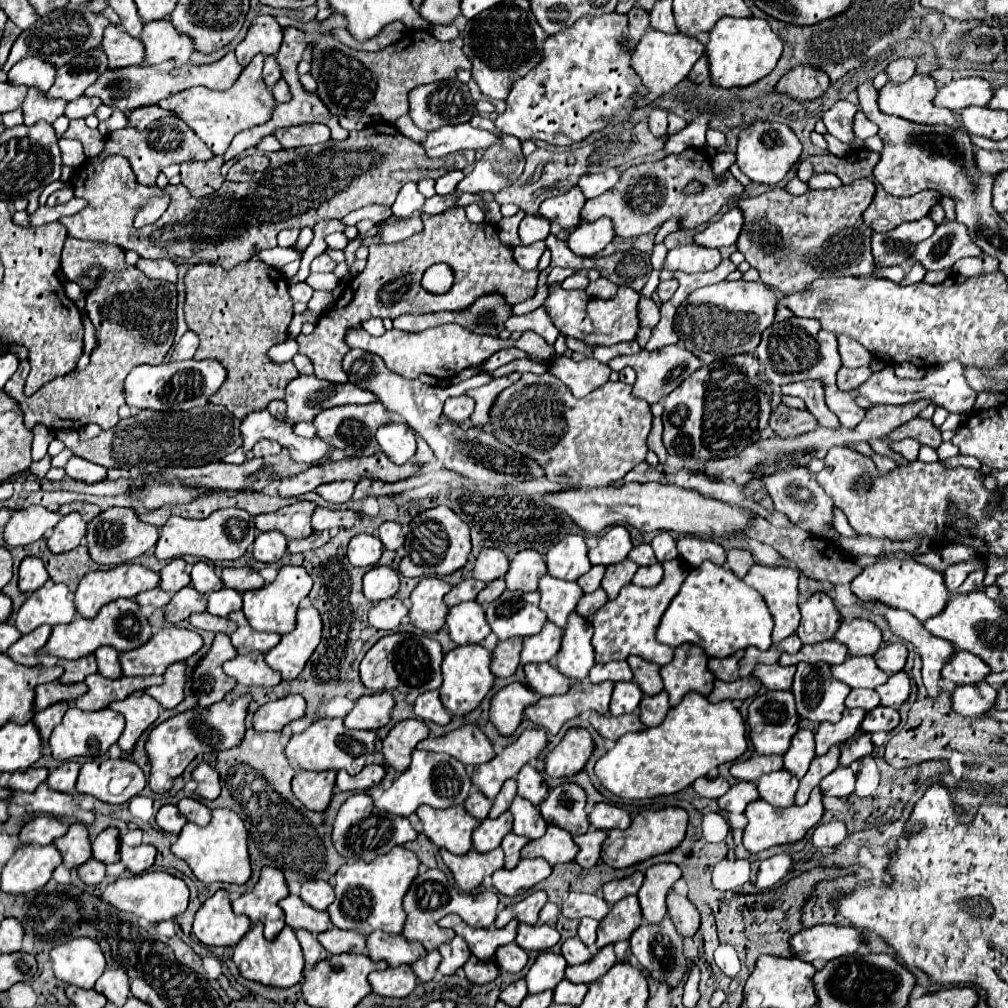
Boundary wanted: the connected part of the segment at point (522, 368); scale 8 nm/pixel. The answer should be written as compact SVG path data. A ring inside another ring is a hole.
M516 359L516 361L512 361L512 363L508 363L508 365L500 367L500 369L496 369L496 371L492 373L492 377L502 377L502 375L508 375L508 373L512 373L512 371L520 371L520 373L530 371L530 373L538 373L538 375L540 375L540 373L546 373L548 367L542 365L542 363L536 363L536 361L532 361L532 359Z

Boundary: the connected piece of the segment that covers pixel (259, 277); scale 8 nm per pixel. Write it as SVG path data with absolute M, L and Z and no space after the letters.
M250 259L246 263L240 263L232 271L222 271L222 267L214 265L194 265L186 275L186 321L188 327L200 337L200 347L194 355L194 359L218 359L228 369L226 383L218 389L214 399L210 403L224 405L230 413L234 413L238 419L242 419L246 413L254 409L264 409L272 399L282 399L284 387L294 375L298 375L298 369L294 363L282 363L276 365L268 359L268 349L276 343L282 343L286 339L286 329L292 319L292 297L288 293L288 281L286 277L266 265L260 259Z

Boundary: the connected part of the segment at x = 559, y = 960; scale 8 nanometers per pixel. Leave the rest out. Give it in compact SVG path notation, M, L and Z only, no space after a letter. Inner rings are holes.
M552 951L540 953L526 975L528 993L540 993L546 989L554 989L564 979L566 967L568 963L562 955L552 953Z

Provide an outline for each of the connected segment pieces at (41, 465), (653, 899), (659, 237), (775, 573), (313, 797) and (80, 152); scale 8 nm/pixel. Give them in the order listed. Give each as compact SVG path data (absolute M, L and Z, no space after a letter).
M44 455L44 459L40 459L40 461L34 461L34 463L30 465L28 473L30 473L34 479L36 479L36 477L44 477L44 475L48 473L48 469L52 467L50 463L52 463L52 457L50 457L50 455Z
M656 863L646 871L638 901L648 923L660 923L666 915L666 895L676 879L680 879L680 867L676 863Z
M669 219L666 221L655 236L655 244L662 243L664 241L664 237L668 235L668 233L672 233L672 231L676 231L678 229L678 221L676 219Z
M754 563L748 575L744 577L750 587L760 591L772 613L774 643L792 635L800 623L798 577L800 573L792 567L768 567L760 563Z
M298 771L292 779L294 795L314 811L324 811L330 803L332 789L334 789L334 771Z
M62 137L58 140L58 145L63 164L70 165L70 167L75 169L80 166L80 163L86 161L86 156L80 141Z

